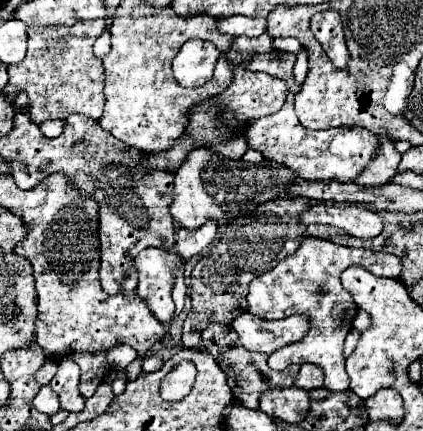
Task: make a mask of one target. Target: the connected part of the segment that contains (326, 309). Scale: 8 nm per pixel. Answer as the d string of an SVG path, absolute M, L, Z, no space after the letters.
M306 236L300 248L290 254L286 260L278 262L270 272L254 278L248 292L248 312L278 320L292 314L306 314L310 318L310 332L302 342L294 346L284 346L282 350L270 354L268 364L272 370L286 370L290 364L316 364L322 366L326 374L324 388L328 390L348 390L350 380L344 370L344 338L352 330L354 320L354 302L350 294L340 284L340 274L350 266L362 266L376 276L398 278L402 270L400 258L386 252L366 252L364 248L348 248L328 240Z

